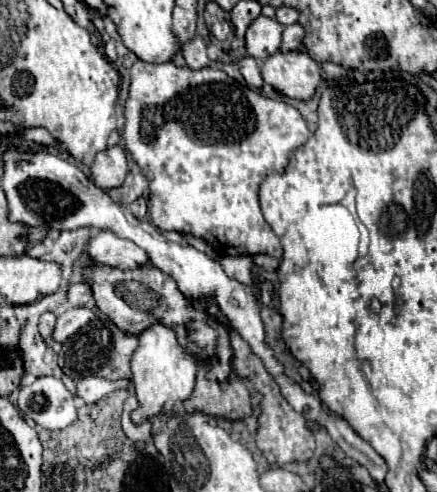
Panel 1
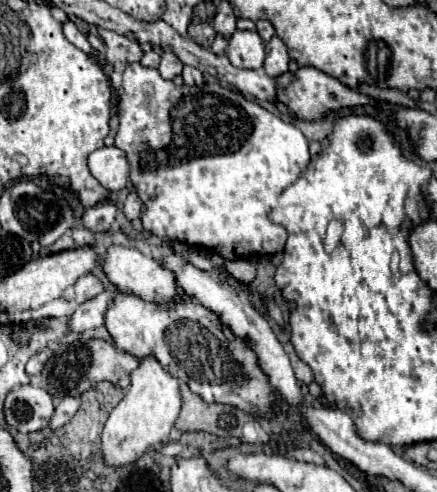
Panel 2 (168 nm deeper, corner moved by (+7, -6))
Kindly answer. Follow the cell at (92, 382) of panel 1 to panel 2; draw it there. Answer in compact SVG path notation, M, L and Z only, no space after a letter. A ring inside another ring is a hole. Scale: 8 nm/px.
M66 396L58 406L56 406L56 410L54 410L54 414L52 414L52 420L50 420L50 428L52 430L56 430L56 428L62 428L74 414L76 414L76 410L78 410L78 406L80 406L80 398L72 398L72 396Z

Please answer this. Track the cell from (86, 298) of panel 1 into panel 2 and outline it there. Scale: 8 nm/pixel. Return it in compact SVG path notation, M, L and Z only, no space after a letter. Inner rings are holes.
M86 274L86 276L82 276L82 278L76 282L76 286L74 286L74 296L76 296L78 302L86 302L86 300L98 296L102 290L104 290L104 288L102 288L102 282L100 282L94 274Z

